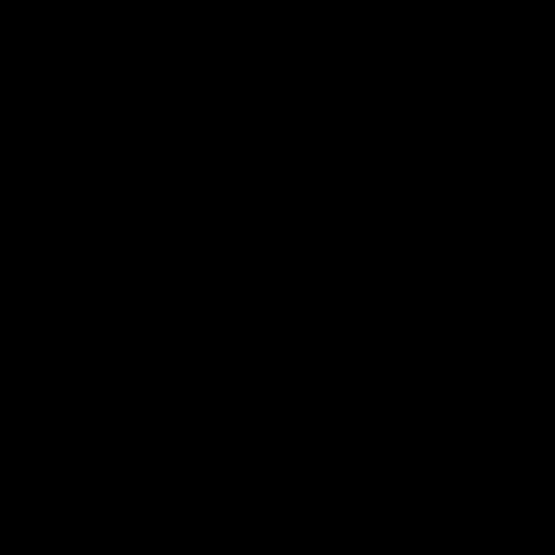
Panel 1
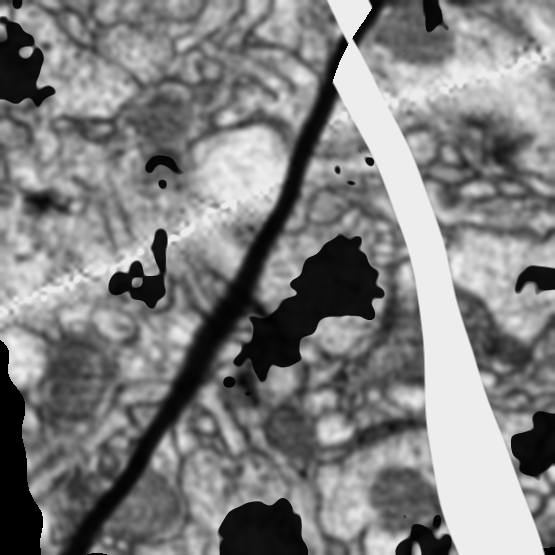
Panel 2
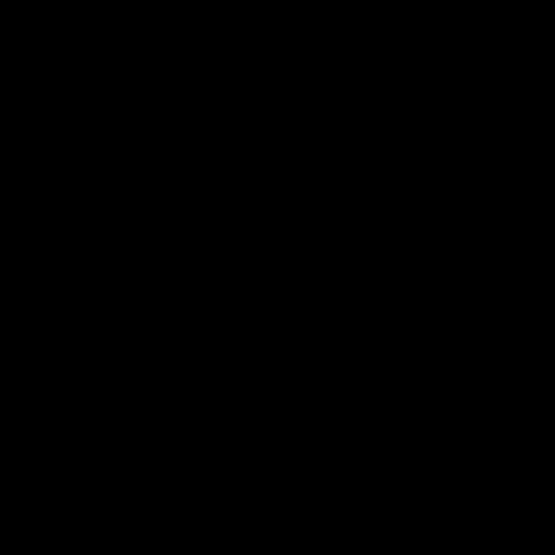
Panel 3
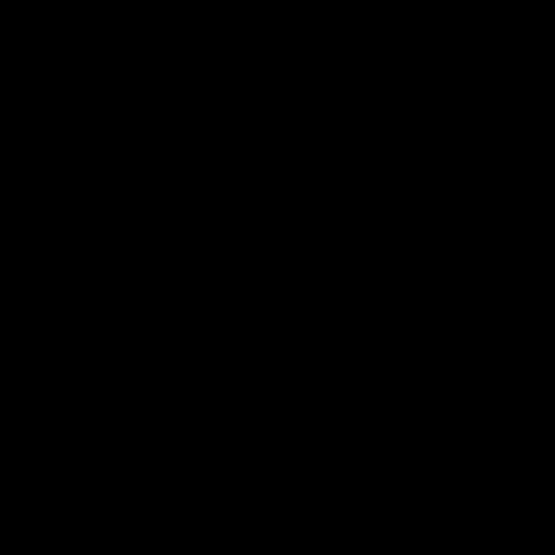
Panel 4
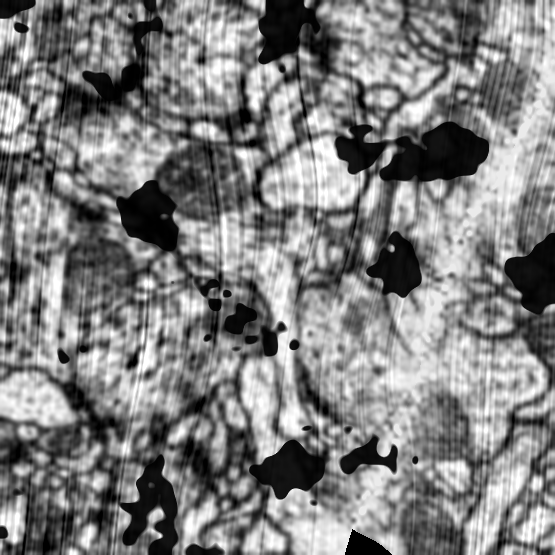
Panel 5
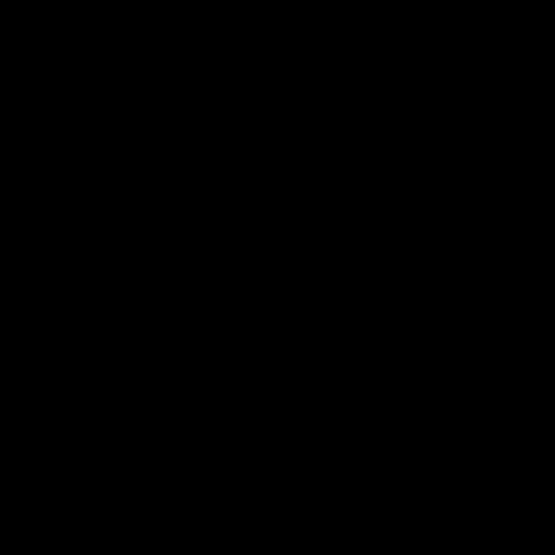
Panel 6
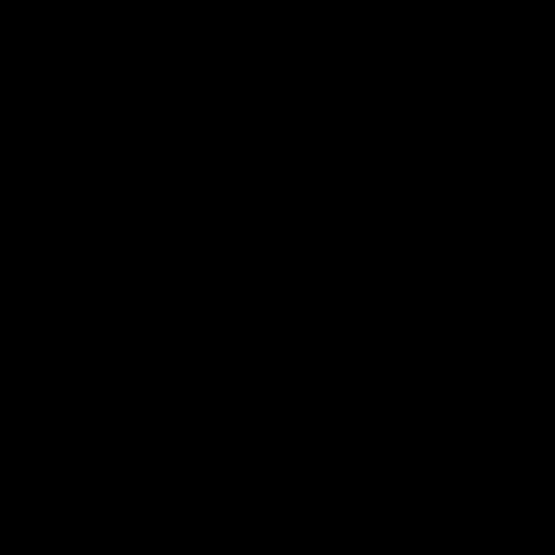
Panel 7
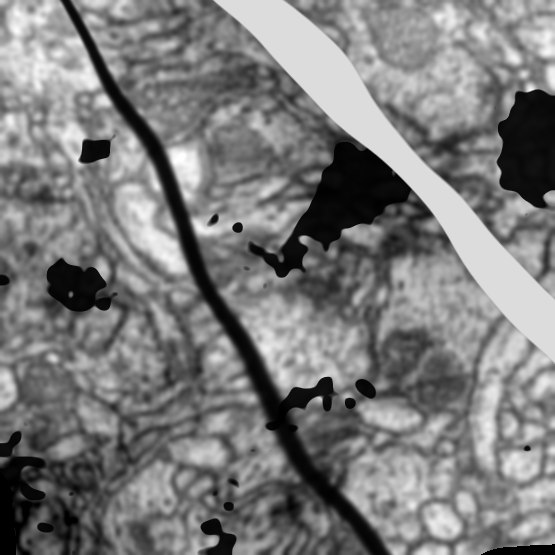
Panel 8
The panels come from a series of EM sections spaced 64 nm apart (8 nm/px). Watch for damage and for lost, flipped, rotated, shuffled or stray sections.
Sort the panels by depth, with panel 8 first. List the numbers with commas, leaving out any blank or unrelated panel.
8, 2, 5

